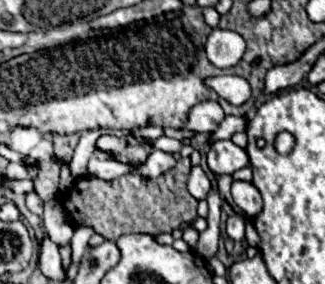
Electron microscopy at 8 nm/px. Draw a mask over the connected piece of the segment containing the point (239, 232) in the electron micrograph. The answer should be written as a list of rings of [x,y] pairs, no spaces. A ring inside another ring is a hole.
[[[234,214],[234,216],[230,216],[228,218],[228,222],[226,222],[226,232],[228,232],[228,236],[232,238],[232,240],[238,240],[238,242],[246,242],[246,234],[244,234],[244,218],[242,216],[238,216],[238,214]]]

